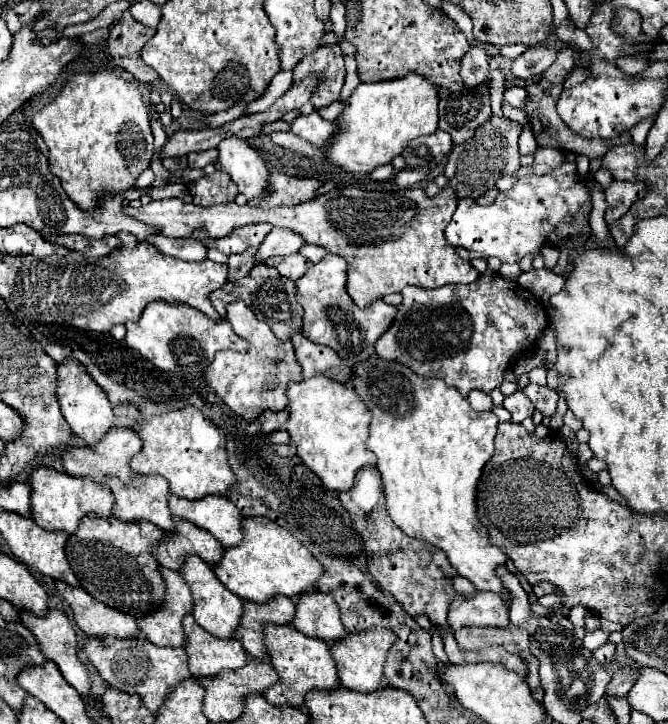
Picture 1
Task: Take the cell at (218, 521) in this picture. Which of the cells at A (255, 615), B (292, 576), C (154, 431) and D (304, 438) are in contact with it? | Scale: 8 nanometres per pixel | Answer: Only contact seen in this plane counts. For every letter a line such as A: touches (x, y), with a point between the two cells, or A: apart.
A: apart
B: touches (242, 535)
C: touches (197, 498)
D: apart

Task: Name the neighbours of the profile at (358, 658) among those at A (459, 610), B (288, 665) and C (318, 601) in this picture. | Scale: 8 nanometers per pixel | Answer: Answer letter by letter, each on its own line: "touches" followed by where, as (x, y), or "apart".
A: apart
B: touches (335, 664)
C: touches (339, 639)

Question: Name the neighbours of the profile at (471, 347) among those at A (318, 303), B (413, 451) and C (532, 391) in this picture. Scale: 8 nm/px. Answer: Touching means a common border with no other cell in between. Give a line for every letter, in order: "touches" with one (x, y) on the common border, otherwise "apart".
A: touches (385, 332)
B: touches (421, 376)
C: apart

